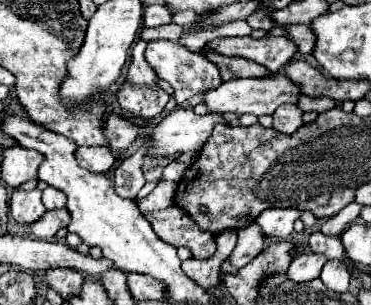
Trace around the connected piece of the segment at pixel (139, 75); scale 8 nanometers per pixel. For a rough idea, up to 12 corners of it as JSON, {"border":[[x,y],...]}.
{"border":[[143,39],[133,47],[127,81],[157,85],[157,75],[145,61]]}

